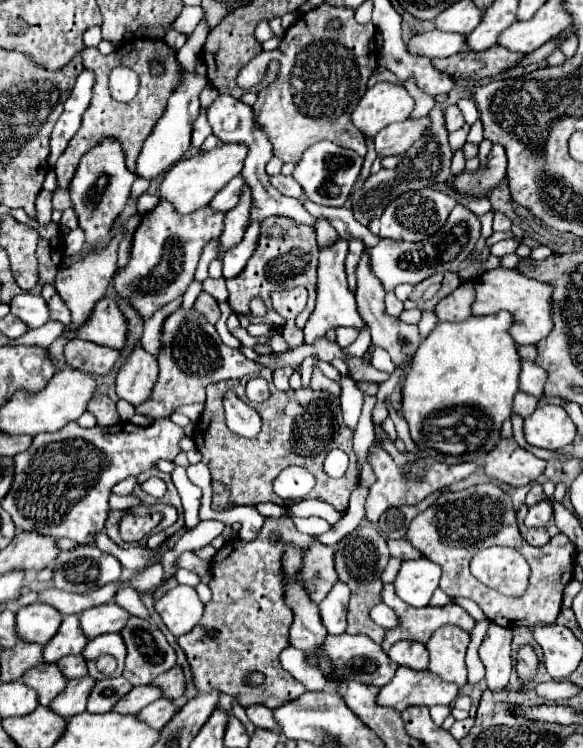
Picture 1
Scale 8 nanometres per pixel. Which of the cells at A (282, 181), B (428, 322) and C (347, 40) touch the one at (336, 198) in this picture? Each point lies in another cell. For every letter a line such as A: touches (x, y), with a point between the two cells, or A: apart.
A: touches (299, 185)
B: apart
C: touches (333, 142)

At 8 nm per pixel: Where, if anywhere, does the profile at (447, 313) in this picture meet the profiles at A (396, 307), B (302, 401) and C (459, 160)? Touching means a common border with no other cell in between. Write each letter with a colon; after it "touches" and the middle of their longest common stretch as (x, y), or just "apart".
A: apart
B: apart
C: apart

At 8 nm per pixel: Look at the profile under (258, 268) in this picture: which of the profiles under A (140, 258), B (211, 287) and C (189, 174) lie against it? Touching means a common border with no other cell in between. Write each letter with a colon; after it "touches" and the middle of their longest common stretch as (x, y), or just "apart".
A: apart
B: touches (227, 290)
C: apart

